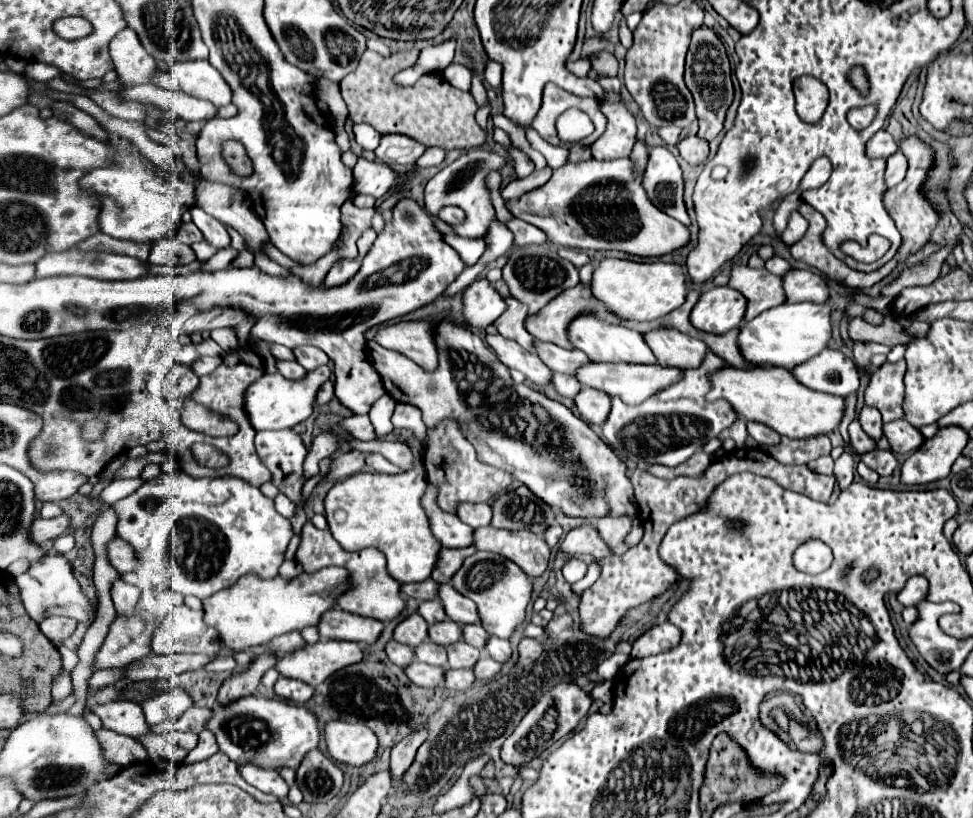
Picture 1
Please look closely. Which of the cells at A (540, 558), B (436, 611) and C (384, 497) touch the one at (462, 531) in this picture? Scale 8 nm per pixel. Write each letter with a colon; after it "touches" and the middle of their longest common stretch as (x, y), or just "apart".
A: touches (473, 536)
B: apart
C: touches (428, 517)

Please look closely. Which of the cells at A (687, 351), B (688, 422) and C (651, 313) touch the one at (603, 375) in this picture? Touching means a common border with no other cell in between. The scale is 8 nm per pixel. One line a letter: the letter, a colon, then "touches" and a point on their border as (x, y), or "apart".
A: touches (670, 367)
B: touches (650, 395)
C: apart

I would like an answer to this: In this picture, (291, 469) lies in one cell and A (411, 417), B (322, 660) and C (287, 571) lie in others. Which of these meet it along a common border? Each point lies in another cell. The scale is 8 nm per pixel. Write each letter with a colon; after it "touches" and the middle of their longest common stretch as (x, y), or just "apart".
A: apart
B: apart
C: apart

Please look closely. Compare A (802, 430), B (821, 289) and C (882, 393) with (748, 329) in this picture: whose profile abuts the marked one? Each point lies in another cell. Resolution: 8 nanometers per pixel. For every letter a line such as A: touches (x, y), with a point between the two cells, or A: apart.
A: touches (775, 365)
B: touches (806, 301)
C: apart

